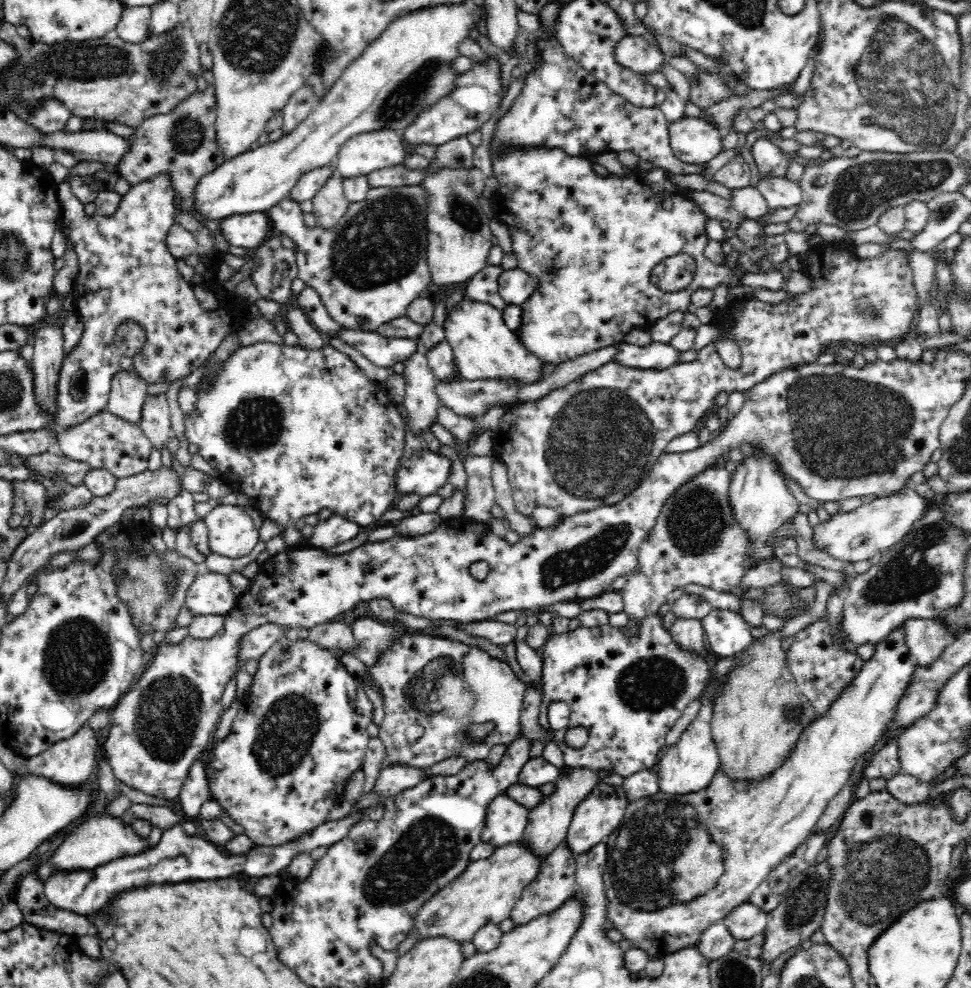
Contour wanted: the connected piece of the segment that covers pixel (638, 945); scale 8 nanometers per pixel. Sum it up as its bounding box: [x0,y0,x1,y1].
[603,627,917,960]

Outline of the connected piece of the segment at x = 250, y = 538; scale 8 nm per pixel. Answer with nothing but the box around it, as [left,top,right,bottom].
[203,504,261,558]

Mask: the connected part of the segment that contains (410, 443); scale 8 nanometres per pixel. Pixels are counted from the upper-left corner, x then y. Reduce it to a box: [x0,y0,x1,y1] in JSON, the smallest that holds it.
[398,432,452,495]

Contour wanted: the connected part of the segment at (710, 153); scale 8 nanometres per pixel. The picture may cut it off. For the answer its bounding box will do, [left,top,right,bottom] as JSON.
[669,116,723,164]

